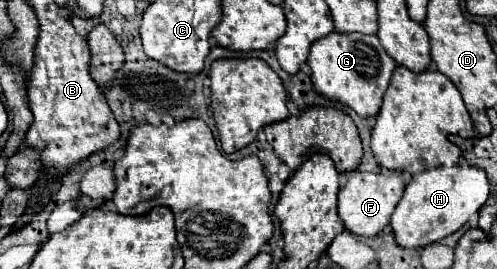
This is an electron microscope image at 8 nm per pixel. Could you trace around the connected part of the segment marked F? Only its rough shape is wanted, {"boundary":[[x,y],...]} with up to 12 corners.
{"boundary":[[353,171],[339,191],[345,231],[375,237],[405,189],[399,171]]}

